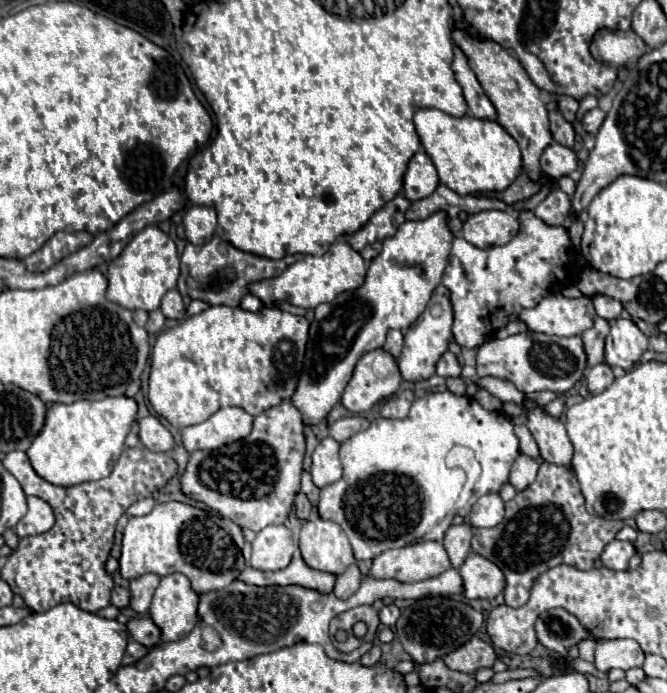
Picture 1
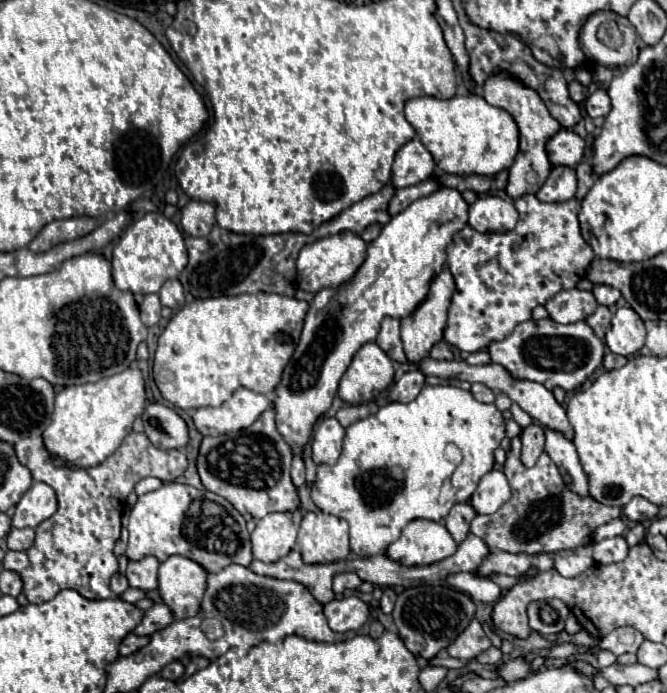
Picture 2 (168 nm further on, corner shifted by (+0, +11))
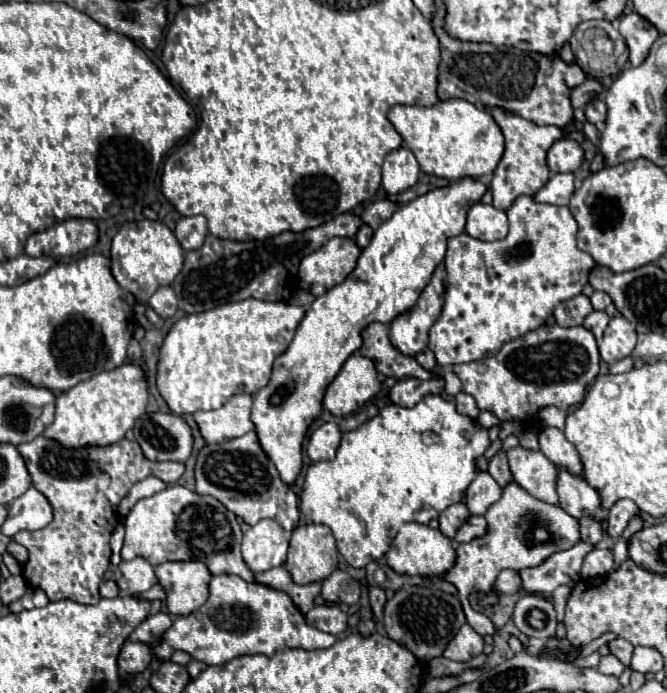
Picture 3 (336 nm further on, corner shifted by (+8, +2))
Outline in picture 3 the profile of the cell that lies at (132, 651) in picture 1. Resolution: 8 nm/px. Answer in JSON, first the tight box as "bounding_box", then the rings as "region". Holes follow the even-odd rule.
{"bounding_box":[118,642,152,674],"region":[[[124,642],[124,648],[118,656],[118,666],[122,674],[138,674],[142,670],[146,670],[152,662],[152,652],[148,646],[140,644],[140,642]]]}

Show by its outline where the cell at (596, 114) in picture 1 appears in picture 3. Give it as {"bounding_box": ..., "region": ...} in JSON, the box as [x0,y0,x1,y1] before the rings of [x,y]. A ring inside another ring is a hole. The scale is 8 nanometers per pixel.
{"bounding_box":[586,98,606,126],"region":[[[594,98],[588,106],[586,106],[586,120],[596,124],[596,126],[602,126],[604,120],[606,120],[606,102],[600,100],[600,98]]]}

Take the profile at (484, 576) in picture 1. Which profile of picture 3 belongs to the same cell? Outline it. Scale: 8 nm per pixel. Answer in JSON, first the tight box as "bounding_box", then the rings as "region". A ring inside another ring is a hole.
{"bounding_box":[494,570,522,594],"region":[[[502,570],[496,578],[494,588],[502,594],[516,594],[522,590],[522,578],[518,570]]]}

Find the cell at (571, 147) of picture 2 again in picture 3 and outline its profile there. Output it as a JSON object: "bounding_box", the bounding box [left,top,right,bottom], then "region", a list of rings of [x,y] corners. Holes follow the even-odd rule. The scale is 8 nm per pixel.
{"bounding_box":[548,138,584,172],"region":[[[560,138],[548,150],[548,168],[552,172],[574,172],[584,160],[582,146],[572,138]]]}

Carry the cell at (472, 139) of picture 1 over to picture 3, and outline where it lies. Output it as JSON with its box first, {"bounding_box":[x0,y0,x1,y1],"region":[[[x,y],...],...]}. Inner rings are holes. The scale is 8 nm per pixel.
{"bounding_box":[388,98,504,180],"region":[[[452,98],[438,100],[434,106],[392,106],[388,120],[402,136],[406,146],[420,162],[420,170],[448,180],[464,176],[482,178],[492,174],[504,152],[504,136],[486,110],[478,110],[474,104]]]}

